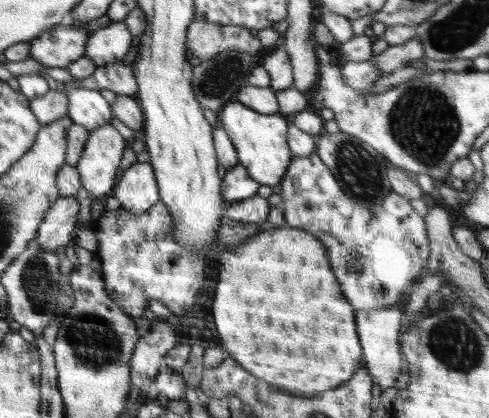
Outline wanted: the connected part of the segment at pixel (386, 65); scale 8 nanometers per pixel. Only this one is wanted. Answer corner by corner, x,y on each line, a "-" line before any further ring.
413,37
407,44
389,46
381,54
373,54
369,60
373,63
373,69
379,73
377,77
381,78
387,77
397,69
409,67
417,58
424,57
424,53
421,41

